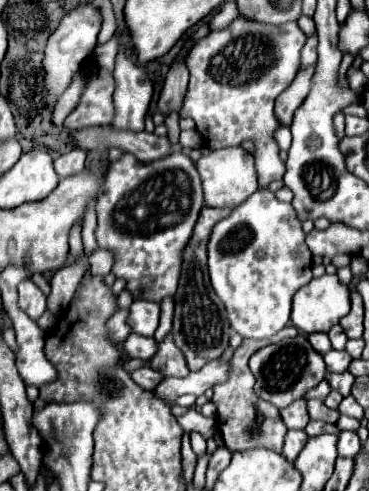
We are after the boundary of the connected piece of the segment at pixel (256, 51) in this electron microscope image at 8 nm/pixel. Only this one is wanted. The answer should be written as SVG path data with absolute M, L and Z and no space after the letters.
M236 17L228 27L214 29L200 39L188 57L190 78L180 115L194 119L198 133L206 139L204 147L210 151L252 141L260 187L282 179L286 171L274 141L274 131L282 127L274 115L274 101L296 77L304 43L306 35L296 21L270 27Z

